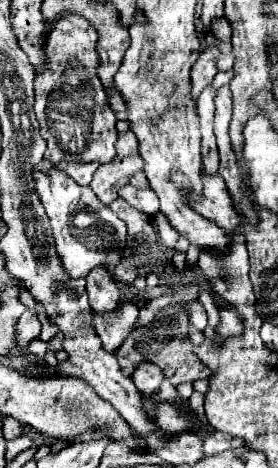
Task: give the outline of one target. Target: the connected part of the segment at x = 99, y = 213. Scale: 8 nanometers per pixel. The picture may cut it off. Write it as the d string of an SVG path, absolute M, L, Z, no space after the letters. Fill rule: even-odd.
M46 158L40 164L32 166L32 180L34 180L34 190L40 198L40 202L44 204L48 218L50 218L58 256L60 256L70 278L86 276L96 266L116 264L116 262L122 260L122 254L124 254L124 248L126 248L126 224L106 204L102 206L100 200L96 200L90 186L78 186L66 172L58 170L56 164L52 160L46 160Z

